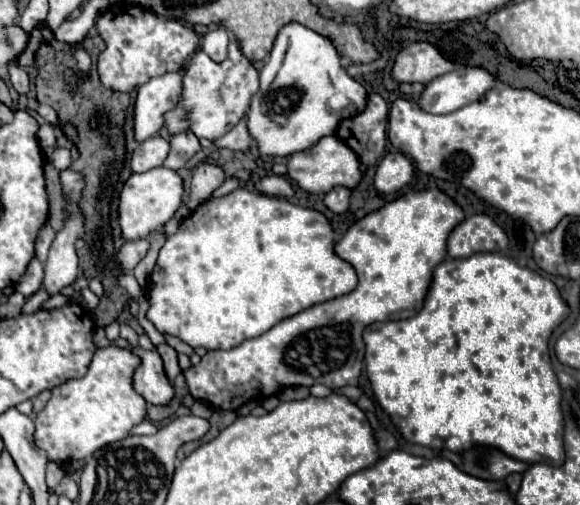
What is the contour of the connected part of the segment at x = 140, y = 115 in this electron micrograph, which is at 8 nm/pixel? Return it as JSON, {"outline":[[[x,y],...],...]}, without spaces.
{"outline":[[[183,71],[167,73],[161,77],[153,77],[145,85],[139,87],[135,107],[133,107],[133,129],[135,129],[135,141],[145,141],[153,137],[163,127],[163,115],[165,111],[173,109],[177,105]]]}

